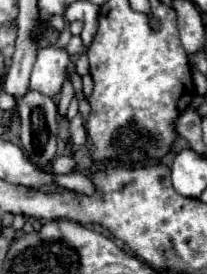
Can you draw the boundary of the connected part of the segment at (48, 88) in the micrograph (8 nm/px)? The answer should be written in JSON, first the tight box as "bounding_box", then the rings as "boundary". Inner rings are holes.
{"bounding_box":[30,47,70,97],"boundary":[[[58,47],[38,49],[38,57],[30,77],[30,89],[36,89],[48,97],[58,95],[66,79],[68,61],[70,55],[66,53],[66,49],[58,49]]]}

